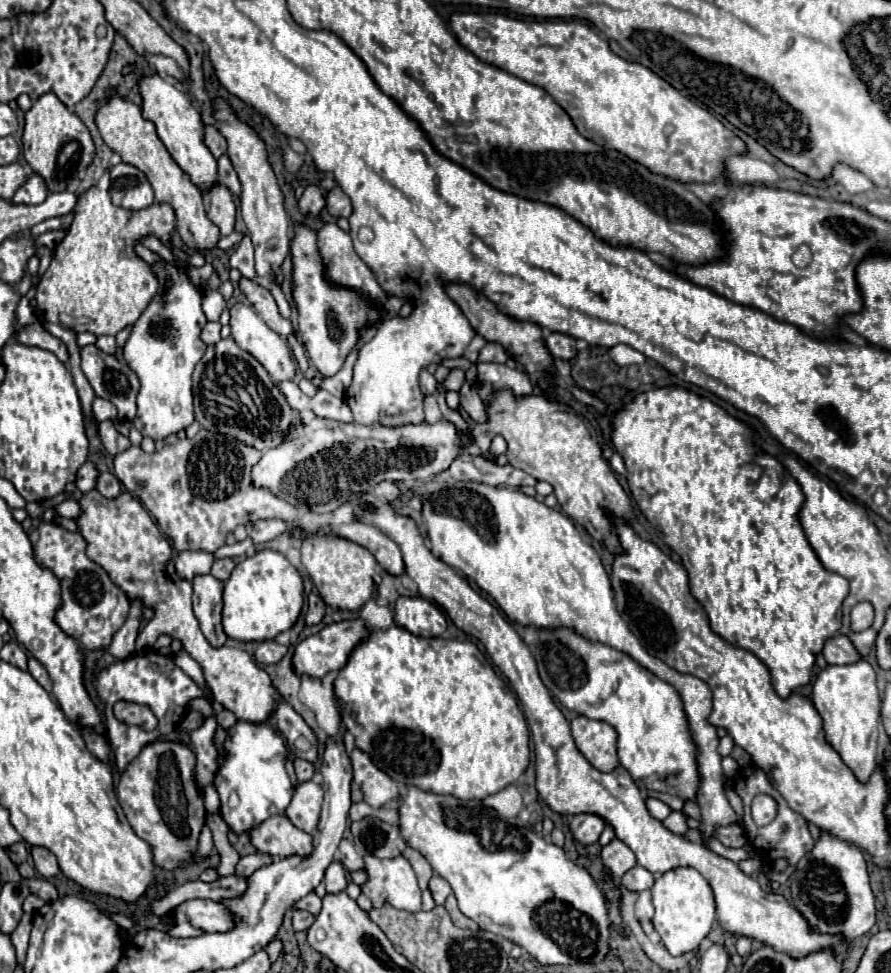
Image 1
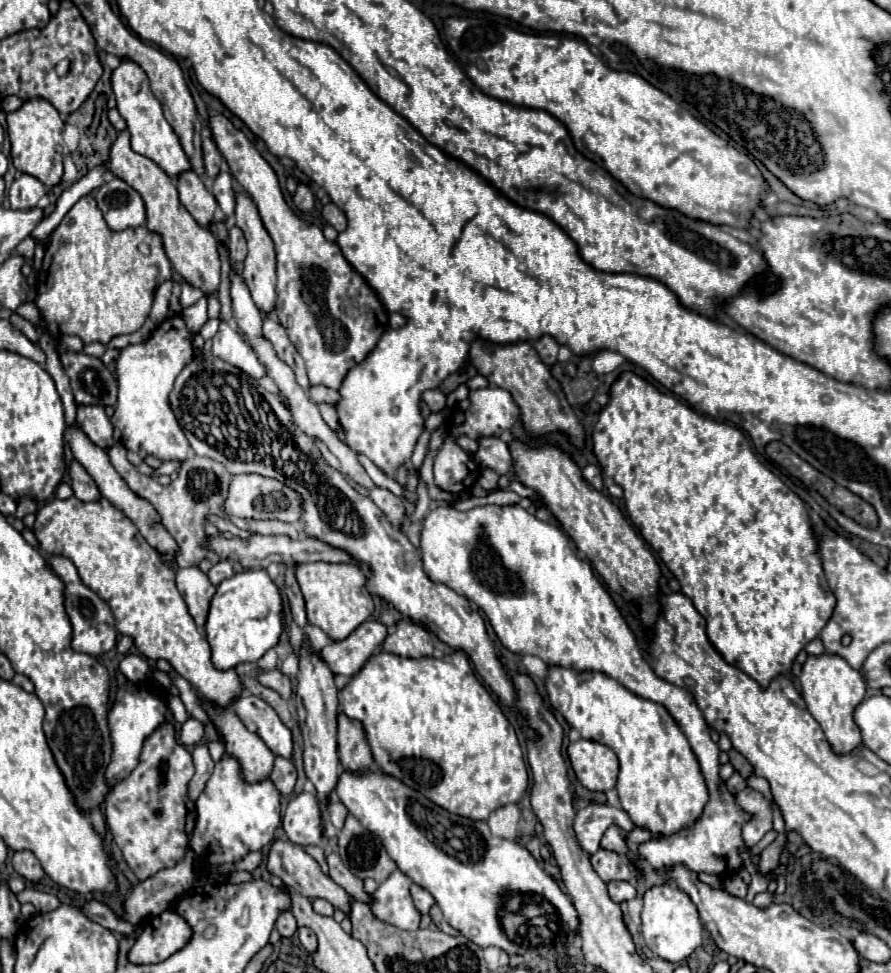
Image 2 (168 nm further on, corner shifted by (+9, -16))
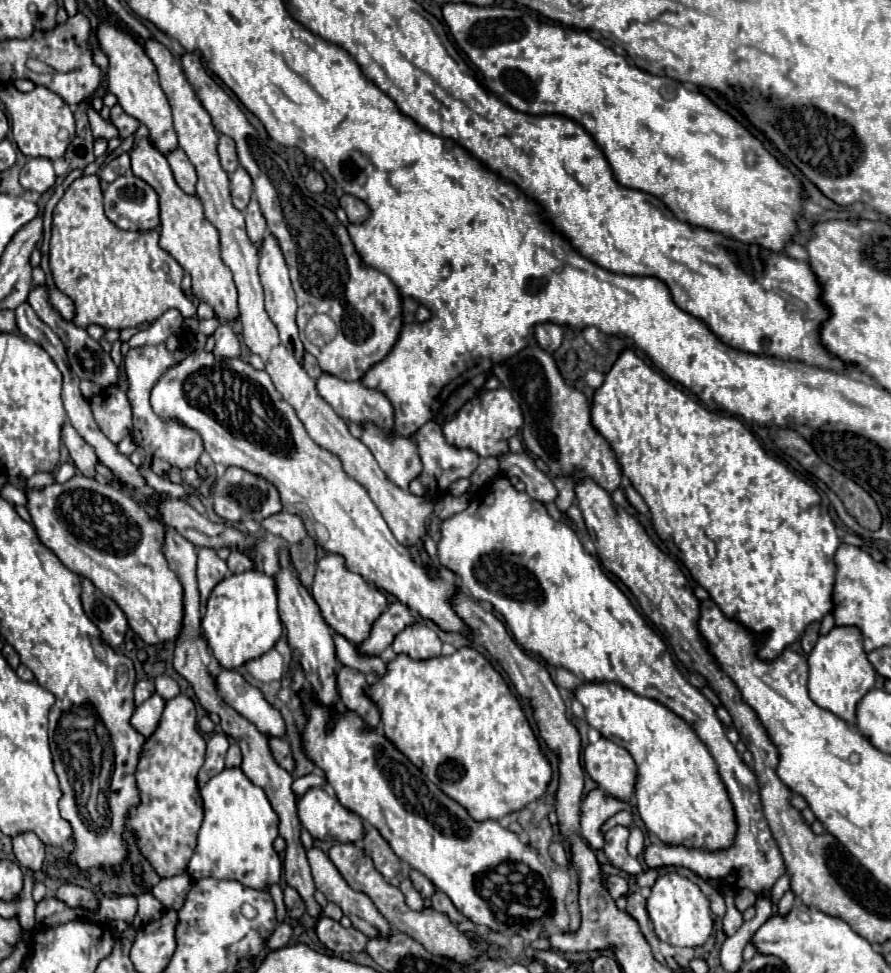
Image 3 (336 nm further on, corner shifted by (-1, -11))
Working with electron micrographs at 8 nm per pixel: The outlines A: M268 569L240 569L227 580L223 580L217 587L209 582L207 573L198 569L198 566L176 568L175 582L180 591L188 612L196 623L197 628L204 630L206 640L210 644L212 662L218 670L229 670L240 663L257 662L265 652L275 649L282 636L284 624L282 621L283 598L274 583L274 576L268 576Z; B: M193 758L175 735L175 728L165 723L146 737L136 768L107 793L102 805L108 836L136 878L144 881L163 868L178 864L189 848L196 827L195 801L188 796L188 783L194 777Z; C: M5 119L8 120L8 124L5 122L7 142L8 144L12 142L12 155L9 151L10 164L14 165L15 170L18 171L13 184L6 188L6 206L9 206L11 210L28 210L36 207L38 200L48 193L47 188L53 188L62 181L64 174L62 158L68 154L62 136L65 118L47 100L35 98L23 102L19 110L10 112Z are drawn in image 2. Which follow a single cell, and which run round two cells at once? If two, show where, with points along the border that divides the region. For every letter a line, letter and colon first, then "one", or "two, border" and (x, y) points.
A: two, border (217, 587), (209, 604), (209, 612), (205, 619), (204, 629)
B: one
C: two, border (18, 173), (23, 172), (33, 175), (47, 187)

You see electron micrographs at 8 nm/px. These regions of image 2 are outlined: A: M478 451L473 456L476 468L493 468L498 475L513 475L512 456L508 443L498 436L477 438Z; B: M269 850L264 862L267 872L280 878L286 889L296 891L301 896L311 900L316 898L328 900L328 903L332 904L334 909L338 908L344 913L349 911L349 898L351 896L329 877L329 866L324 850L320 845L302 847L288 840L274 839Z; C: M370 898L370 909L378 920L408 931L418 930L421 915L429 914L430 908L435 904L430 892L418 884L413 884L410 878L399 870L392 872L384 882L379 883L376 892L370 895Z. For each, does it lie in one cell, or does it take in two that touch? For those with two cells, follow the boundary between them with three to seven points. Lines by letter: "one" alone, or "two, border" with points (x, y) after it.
A: one
B: two, border (304, 847), (303, 849), (318, 864), (321, 871), (328, 875)
C: two, border (412, 883), (409, 886), (409, 894), (413, 905), (420, 915)

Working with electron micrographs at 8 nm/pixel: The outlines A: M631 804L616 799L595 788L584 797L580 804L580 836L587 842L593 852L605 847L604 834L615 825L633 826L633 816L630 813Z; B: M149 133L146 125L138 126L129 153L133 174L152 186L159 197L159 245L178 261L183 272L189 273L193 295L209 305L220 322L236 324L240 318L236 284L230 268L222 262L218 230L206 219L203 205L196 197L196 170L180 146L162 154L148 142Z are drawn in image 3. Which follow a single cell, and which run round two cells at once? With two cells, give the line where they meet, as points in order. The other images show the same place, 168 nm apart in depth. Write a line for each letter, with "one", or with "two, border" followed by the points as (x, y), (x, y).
A: two, border (629, 812), (620, 810), (610, 816), (600, 826), (600, 831), (603, 834)
B: two, border (164, 154), (163, 156), (169, 165), (175, 182), (186, 193), (194, 194)

